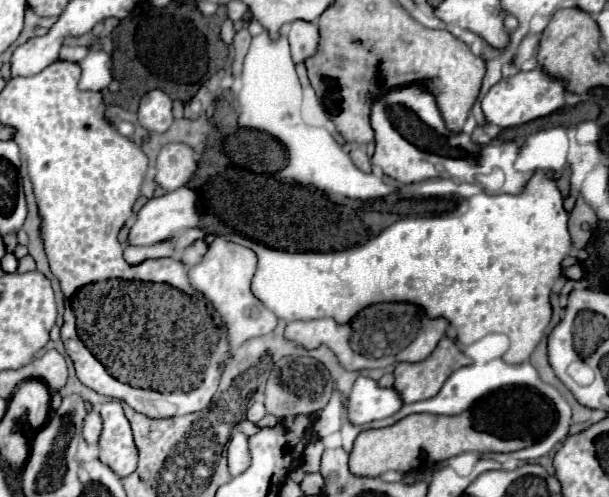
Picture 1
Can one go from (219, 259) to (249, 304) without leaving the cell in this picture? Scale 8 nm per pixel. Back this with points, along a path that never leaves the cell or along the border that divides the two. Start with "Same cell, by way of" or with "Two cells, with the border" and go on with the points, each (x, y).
Same cell, by way of (235, 278)

